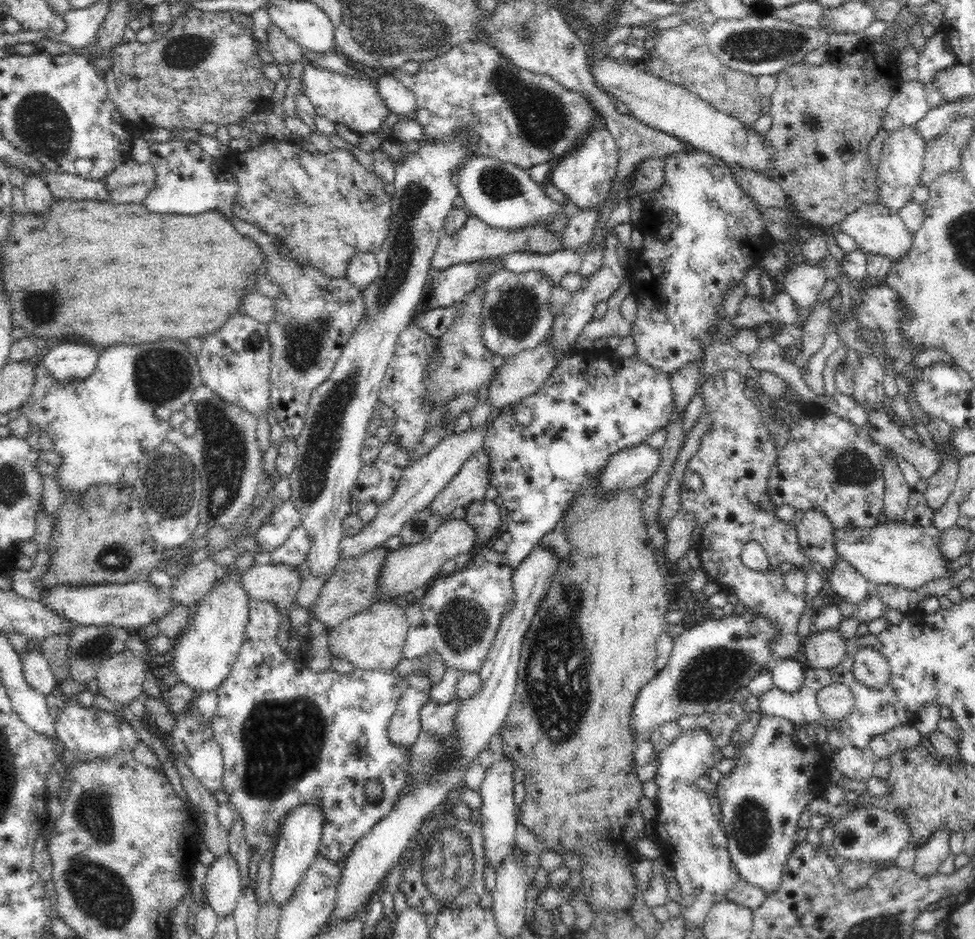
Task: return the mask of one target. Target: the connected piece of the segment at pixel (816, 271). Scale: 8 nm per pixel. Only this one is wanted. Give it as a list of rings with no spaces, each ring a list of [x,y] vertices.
[[[793,263],[791,269],[784,272],[784,292],[788,293],[796,306],[808,308],[815,302],[826,284],[824,263]]]

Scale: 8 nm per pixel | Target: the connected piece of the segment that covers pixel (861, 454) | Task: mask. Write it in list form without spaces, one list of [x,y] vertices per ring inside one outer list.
[[[805,413],[793,421],[790,439],[780,448],[777,465],[768,478],[771,504],[777,508],[790,504],[798,516],[817,508],[830,519],[835,530],[876,526],[883,512],[885,469],[883,447],[870,437],[868,428],[855,426],[831,413],[826,416]]]

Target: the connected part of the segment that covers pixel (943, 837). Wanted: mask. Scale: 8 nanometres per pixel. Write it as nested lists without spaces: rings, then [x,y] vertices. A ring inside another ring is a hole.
[[[938,828],[922,846],[916,848],[915,863],[911,869],[916,871],[918,877],[925,878],[938,873],[940,864],[950,854],[950,833],[947,828]]]

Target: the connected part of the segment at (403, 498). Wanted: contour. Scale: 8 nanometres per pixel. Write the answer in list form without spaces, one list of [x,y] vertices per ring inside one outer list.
[[[485,424],[483,428],[475,430],[470,428],[468,432],[445,436],[425,456],[408,466],[391,498],[379,506],[377,515],[369,523],[365,523],[359,534],[352,537],[344,536],[340,544],[341,558],[357,557],[374,548],[385,547],[387,539],[397,537],[404,523],[418,510],[427,508],[438,493],[452,481],[470,455],[483,449],[487,430],[488,424]]]

